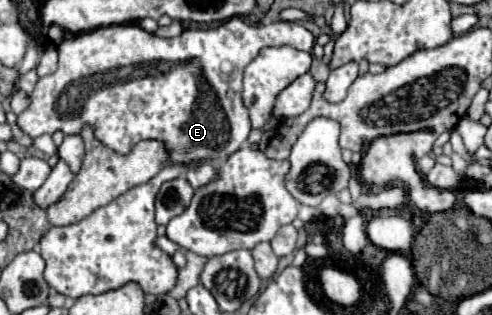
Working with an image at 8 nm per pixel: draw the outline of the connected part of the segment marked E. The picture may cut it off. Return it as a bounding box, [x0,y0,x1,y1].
[16,17,314,163]

